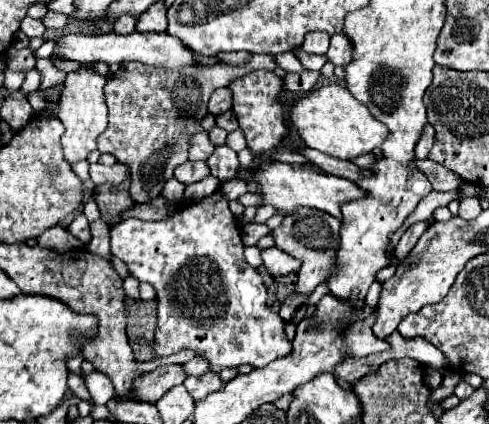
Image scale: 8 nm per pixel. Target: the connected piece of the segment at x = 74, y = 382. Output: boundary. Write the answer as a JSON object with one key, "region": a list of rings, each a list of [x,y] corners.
{"region":[[[70,373],[67,381],[69,389],[74,395],[79,397],[81,400],[92,401],[91,395],[84,383],[84,379],[74,373]]]}

